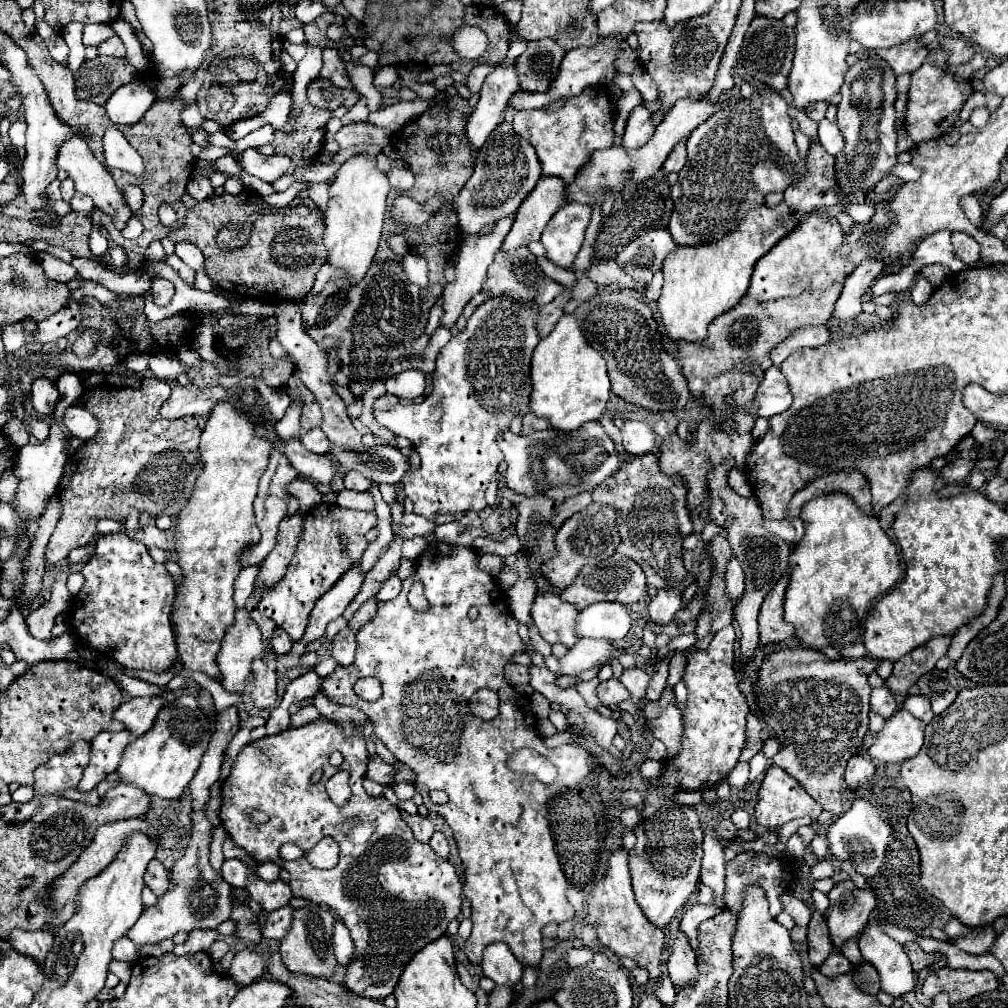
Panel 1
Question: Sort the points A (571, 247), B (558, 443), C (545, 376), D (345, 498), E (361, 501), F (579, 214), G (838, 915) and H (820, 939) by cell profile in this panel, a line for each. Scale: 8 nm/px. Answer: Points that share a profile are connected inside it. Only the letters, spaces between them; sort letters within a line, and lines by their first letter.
A F
B
C
D E
G
H

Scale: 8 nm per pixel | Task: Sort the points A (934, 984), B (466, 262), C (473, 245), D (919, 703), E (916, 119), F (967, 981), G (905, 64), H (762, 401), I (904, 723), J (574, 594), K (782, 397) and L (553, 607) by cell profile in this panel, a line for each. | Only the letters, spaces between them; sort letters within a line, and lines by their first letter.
A F
B C
D
E
G
H K
I
J
L

